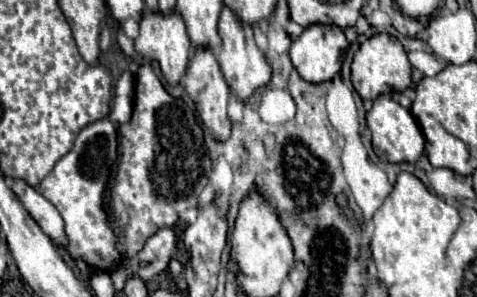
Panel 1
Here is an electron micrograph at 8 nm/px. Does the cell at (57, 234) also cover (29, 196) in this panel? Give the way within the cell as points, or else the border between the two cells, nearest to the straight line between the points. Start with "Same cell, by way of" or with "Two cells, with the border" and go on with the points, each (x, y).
Same cell, by way of (47, 211)

